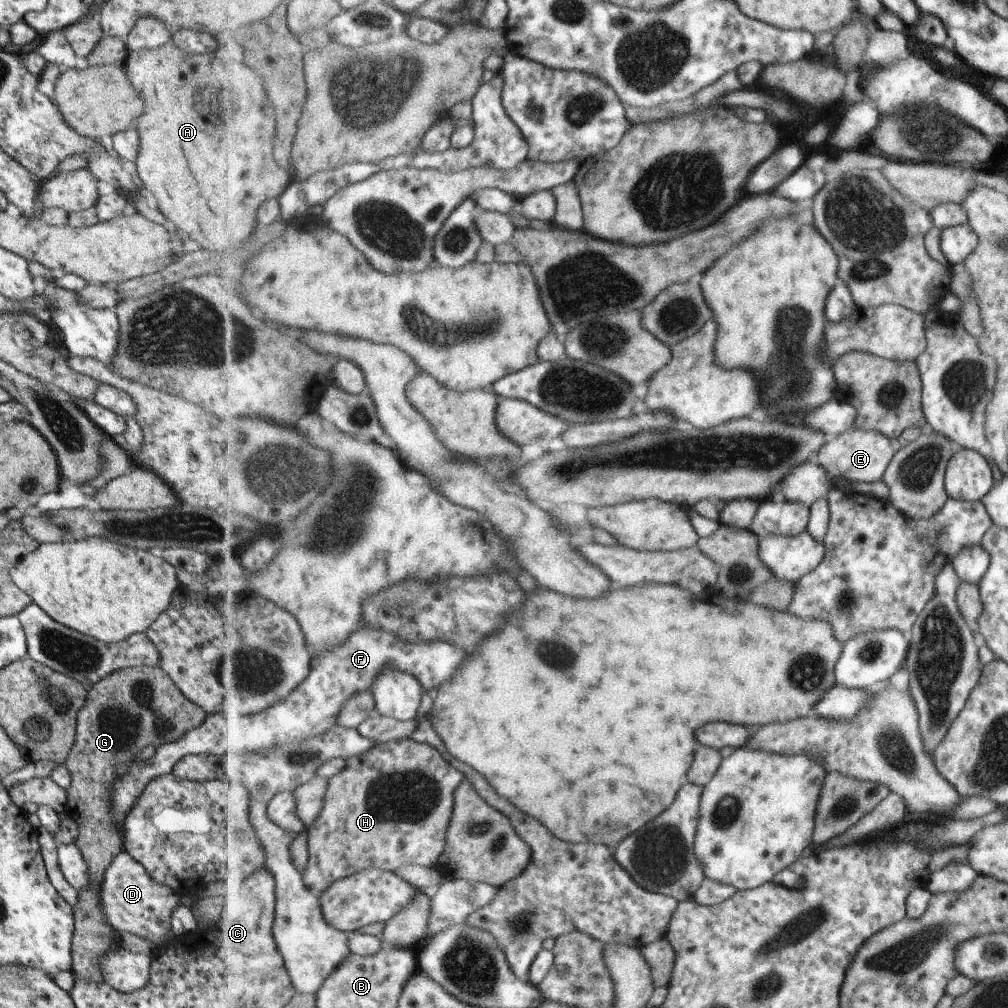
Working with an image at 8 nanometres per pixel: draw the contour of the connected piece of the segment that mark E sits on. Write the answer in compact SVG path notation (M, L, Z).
M851 427L837 436L829 436L826 445L823 445L817 453L817 462L828 472L830 476L851 481L879 482L883 481L887 465L894 450L889 446L887 435L870 428Z

